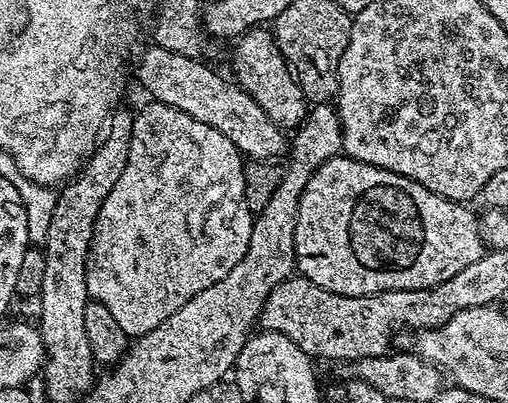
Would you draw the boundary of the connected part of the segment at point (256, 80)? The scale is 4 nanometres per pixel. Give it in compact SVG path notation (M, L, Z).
M258 27L240 36L235 46L233 63L238 75L235 77L236 83L249 92L266 115L280 127L298 128L309 110L309 105L299 83L290 72L290 66L276 47L274 34L266 28Z

